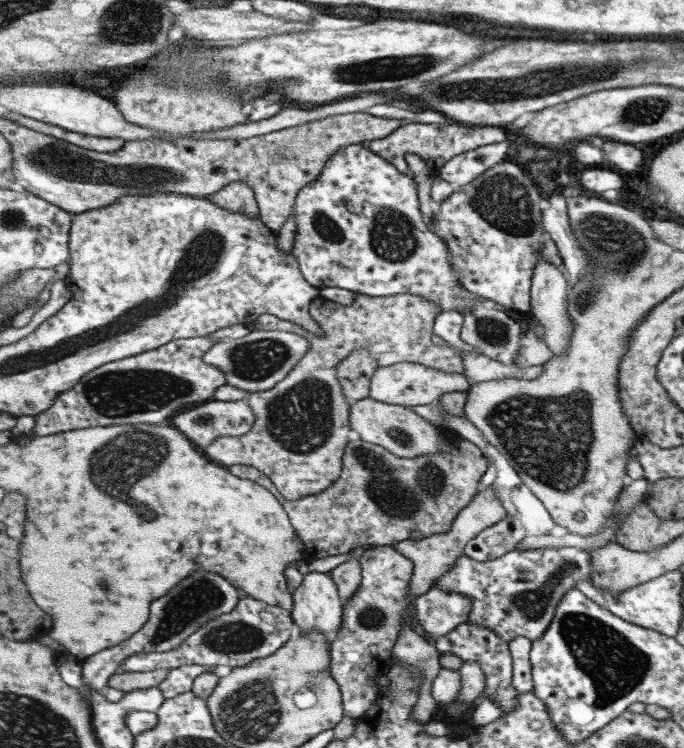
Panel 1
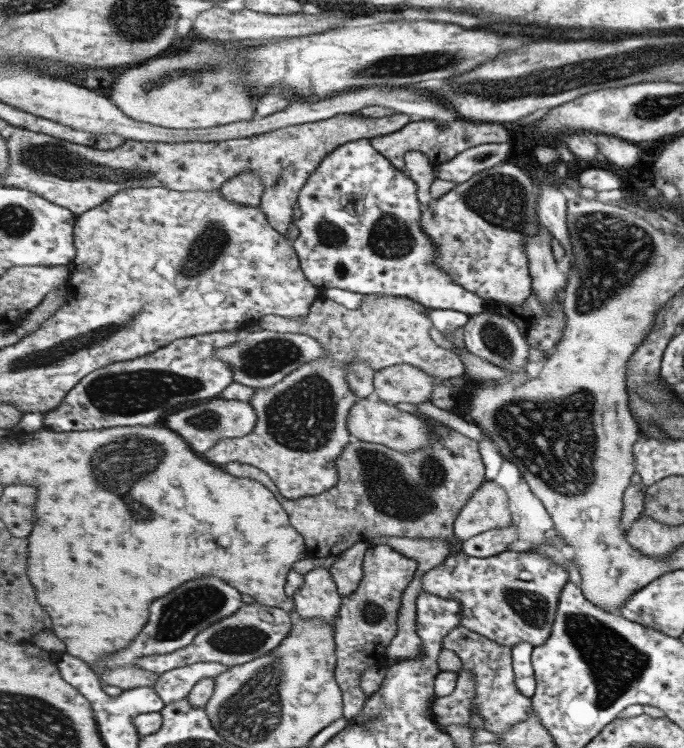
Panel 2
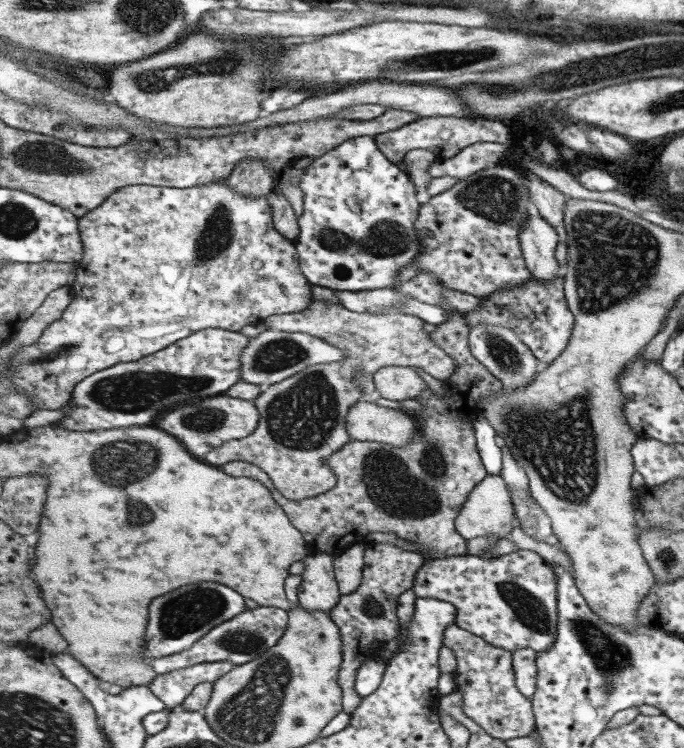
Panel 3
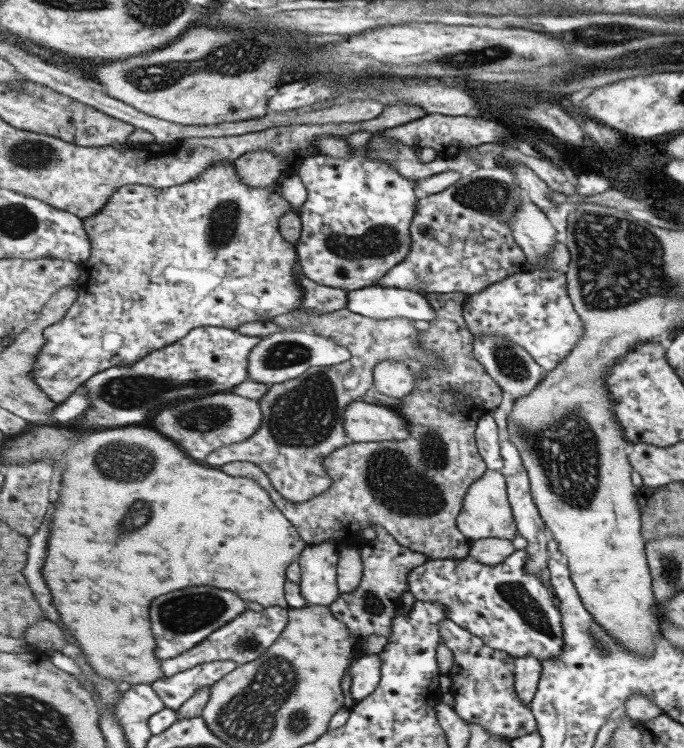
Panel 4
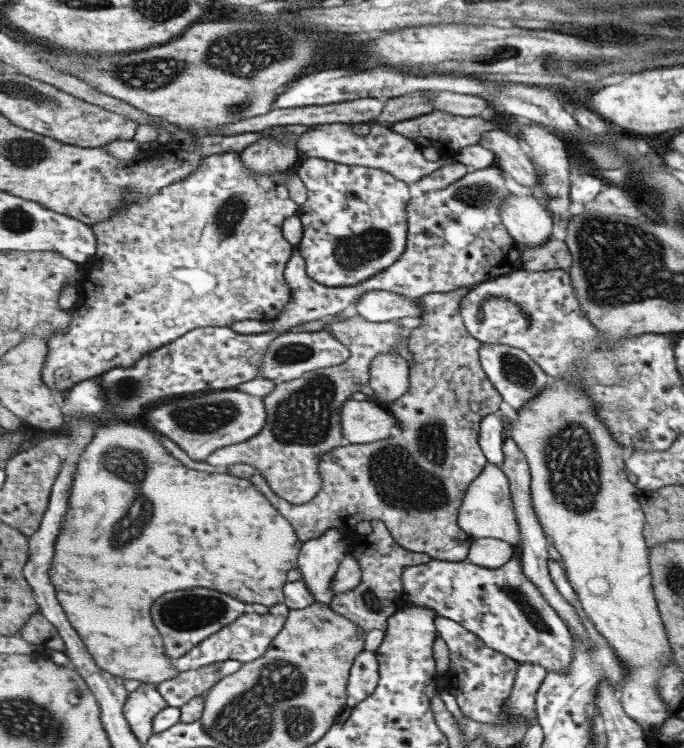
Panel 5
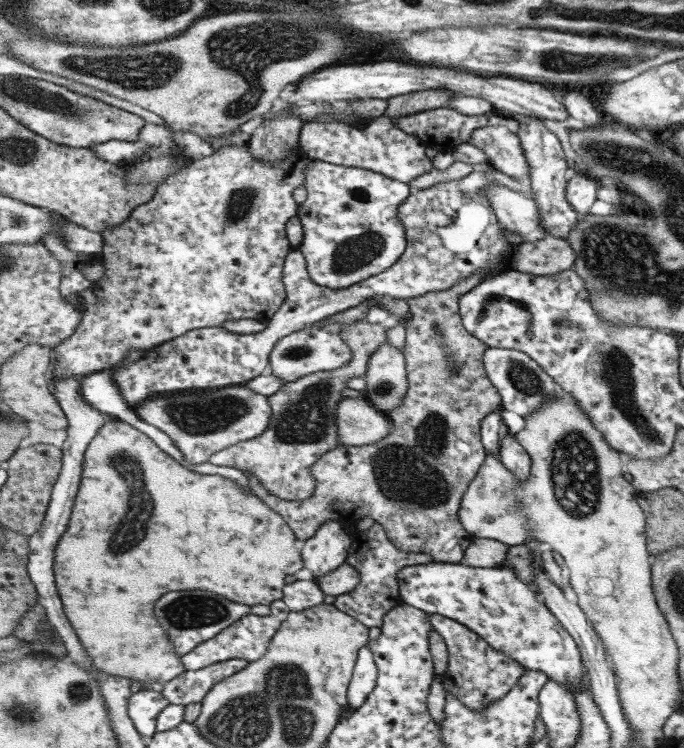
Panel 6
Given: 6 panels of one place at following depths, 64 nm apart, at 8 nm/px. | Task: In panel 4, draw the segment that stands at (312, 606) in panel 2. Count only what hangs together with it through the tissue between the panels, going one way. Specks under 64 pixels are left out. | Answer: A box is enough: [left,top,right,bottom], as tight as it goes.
[298,540,342,606]

